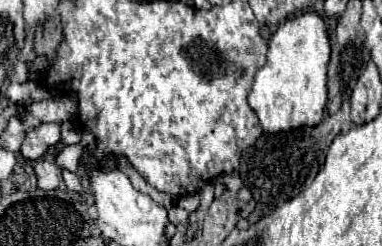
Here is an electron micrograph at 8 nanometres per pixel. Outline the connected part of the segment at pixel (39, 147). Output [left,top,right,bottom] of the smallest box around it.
[21,124,61,160]

